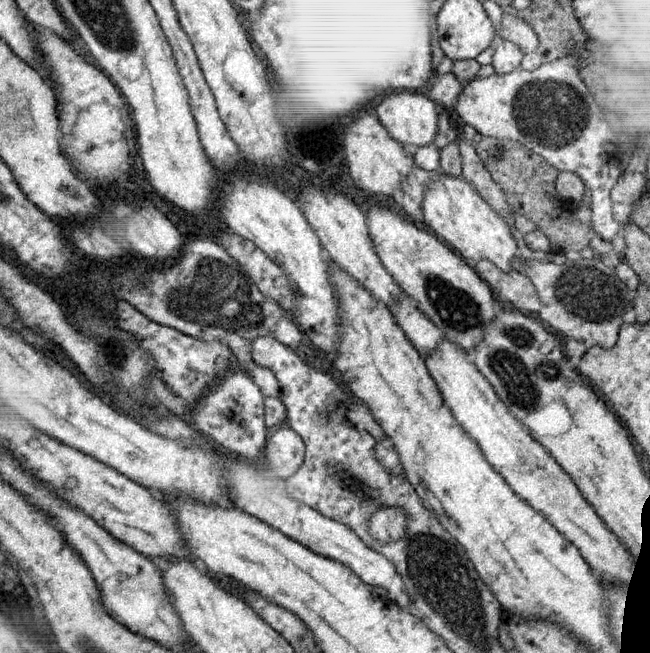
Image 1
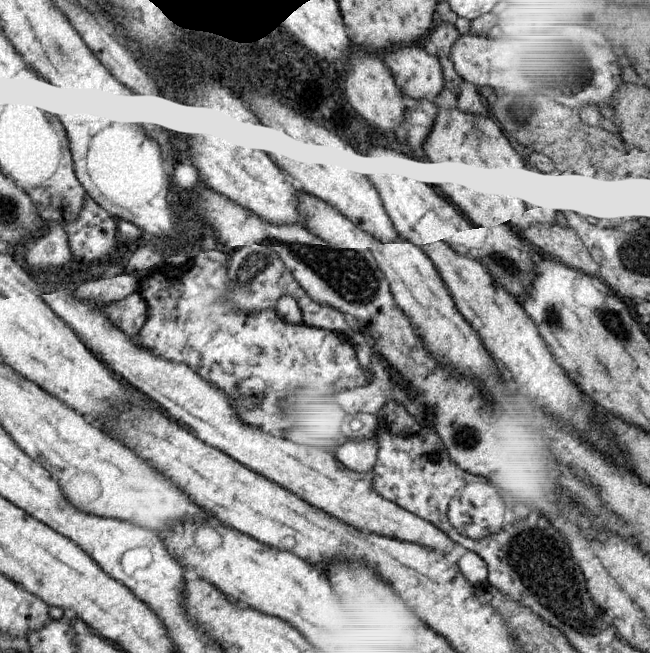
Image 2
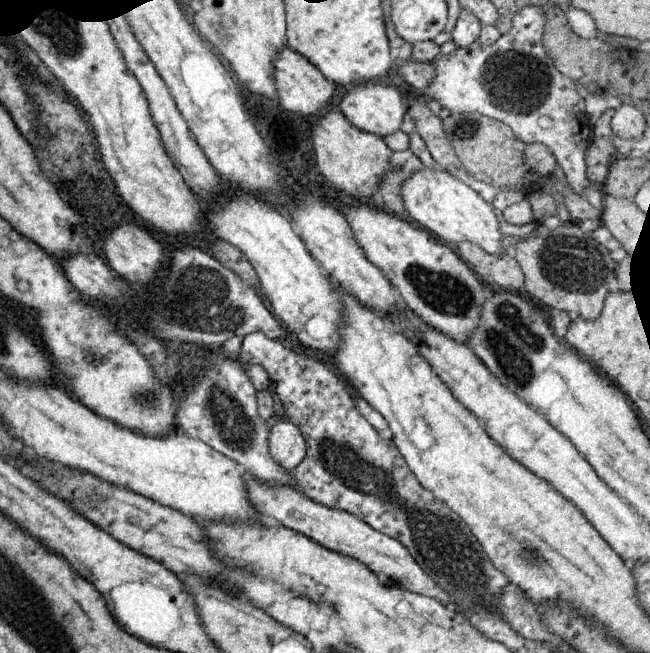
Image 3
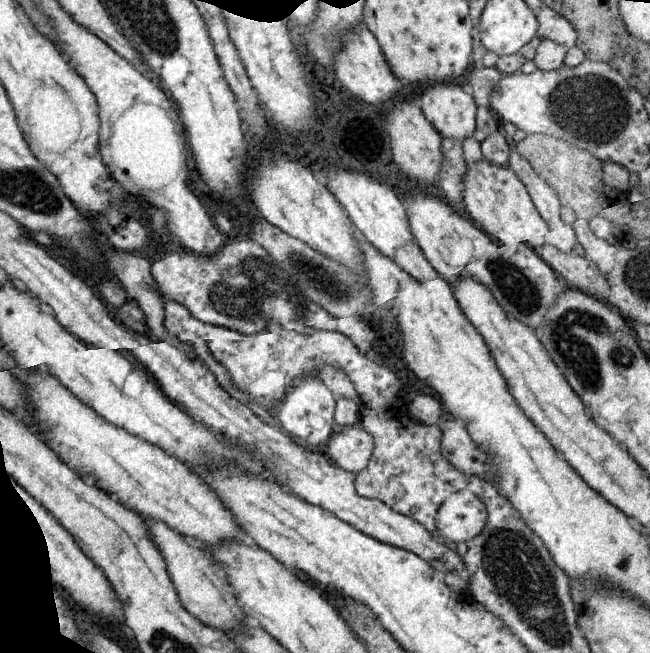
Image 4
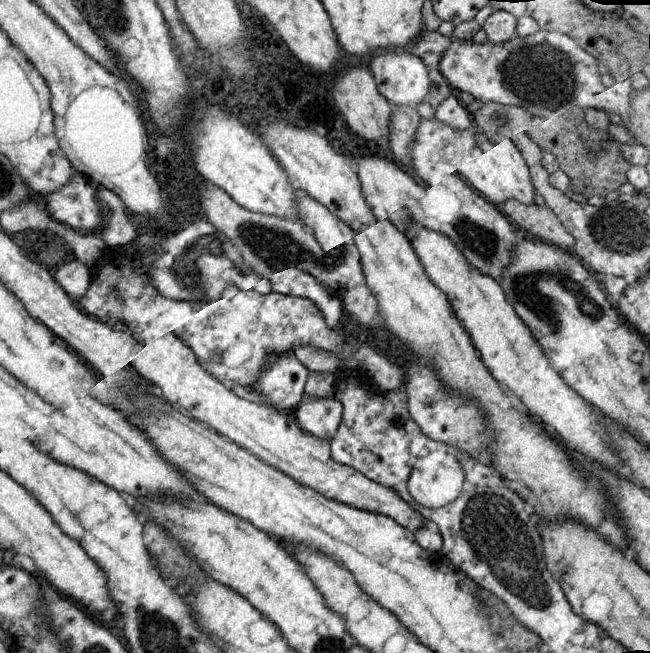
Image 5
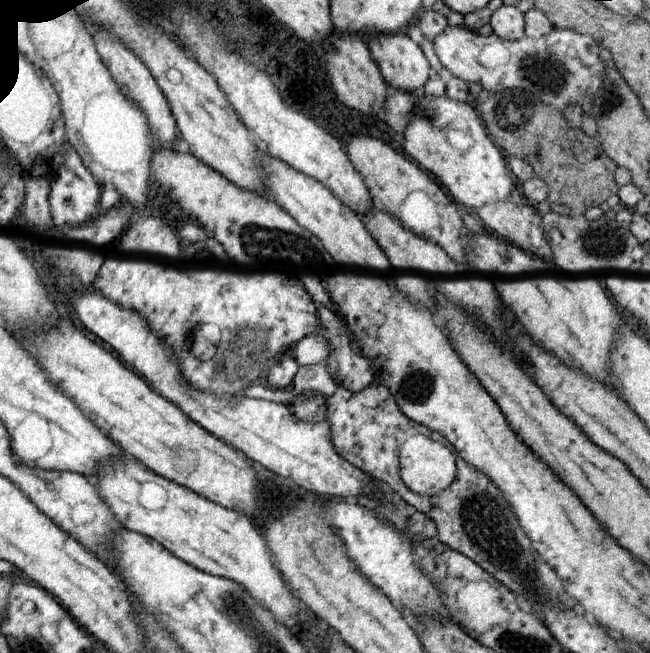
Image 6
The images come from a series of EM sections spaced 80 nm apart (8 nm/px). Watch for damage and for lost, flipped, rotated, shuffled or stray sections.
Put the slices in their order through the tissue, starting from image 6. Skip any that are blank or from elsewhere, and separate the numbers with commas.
6, 2, 5, 4, 1, 3

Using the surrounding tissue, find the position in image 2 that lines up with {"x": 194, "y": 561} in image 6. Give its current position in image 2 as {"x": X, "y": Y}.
{"x": 247, "y": 600}

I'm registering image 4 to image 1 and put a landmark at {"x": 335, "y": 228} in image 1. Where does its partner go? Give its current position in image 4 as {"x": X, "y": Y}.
{"x": 382, "y": 227}

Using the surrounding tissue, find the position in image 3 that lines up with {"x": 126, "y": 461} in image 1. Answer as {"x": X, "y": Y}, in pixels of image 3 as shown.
{"x": 124, "y": 472}

